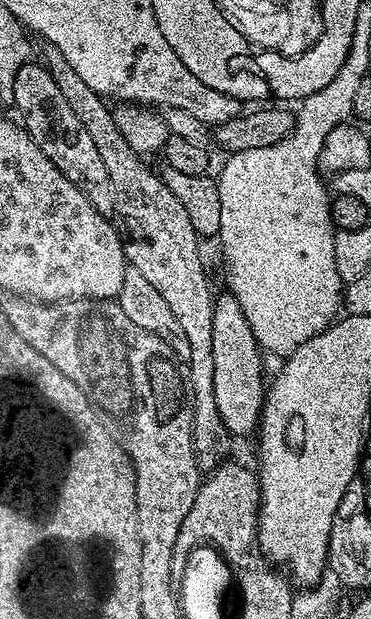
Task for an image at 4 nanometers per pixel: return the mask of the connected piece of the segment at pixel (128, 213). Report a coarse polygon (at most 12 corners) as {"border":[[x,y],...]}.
{"border":[[58,47],[41,62],[88,129],[126,226],[127,264],[190,346],[194,456],[232,436],[216,409],[216,301],[183,203]]}

